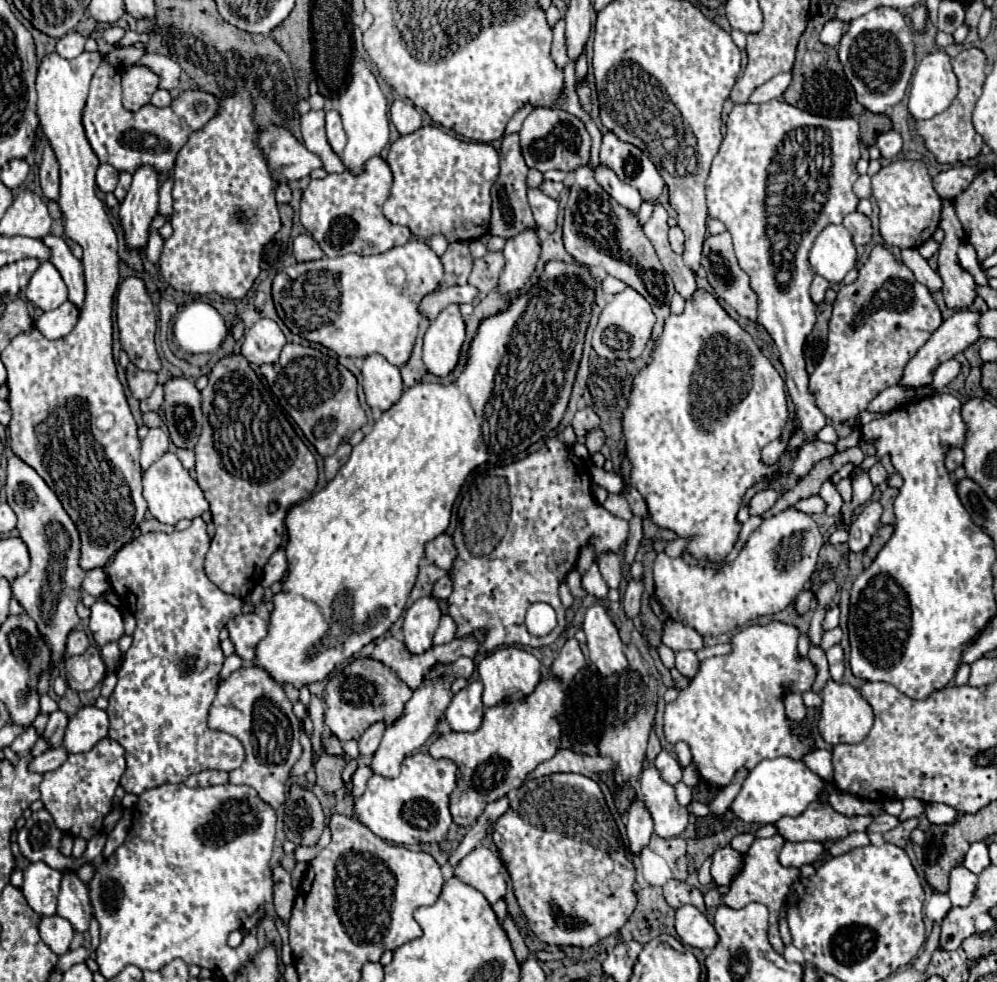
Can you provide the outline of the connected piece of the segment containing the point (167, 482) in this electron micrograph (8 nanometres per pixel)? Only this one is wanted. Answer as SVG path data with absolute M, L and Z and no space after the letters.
M167 451L161 459L157 459L145 473L143 473L143 497L149 505L151 515L167 525L175 525L181 519L195 519L203 511L209 509L209 503L203 497L203 491L199 489L197 481L191 479L189 471L183 469L181 461L175 453Z

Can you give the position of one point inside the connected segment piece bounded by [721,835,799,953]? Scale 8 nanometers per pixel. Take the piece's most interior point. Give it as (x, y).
(763, 879)

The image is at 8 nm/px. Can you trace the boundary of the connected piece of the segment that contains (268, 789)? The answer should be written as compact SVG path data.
M257 665L241 667L239 671L229 675L229 679L221 681L217 697L209 709L209 727L235 735L245 745L247 757L239 769L229 773L229 783L249 785L265 803L269 803L271 807L279 807L285 801L285 781L289 779L293 765L303 753L303 747L299 743L299 721L293 713L293 703L287 699L283 687L279 683L273 683L273 679L269 679L269 675L265 675L265 671L261 671L261 667Z

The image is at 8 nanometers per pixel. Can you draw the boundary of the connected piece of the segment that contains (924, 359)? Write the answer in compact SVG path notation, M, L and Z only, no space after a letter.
M961 309L953 317L943 321L943 325L931 335L931 339L907 363L905 375L903 375L899 385L903 385L903 387L923 387L923 385L929 385L931 377L933 377L933 371L939 367L939 363L955 357L957 353L963 353L967 347L971 347L973 343L979 341L979 337L981 337L981 333L979 333L979 317L981 317L981 311Z

